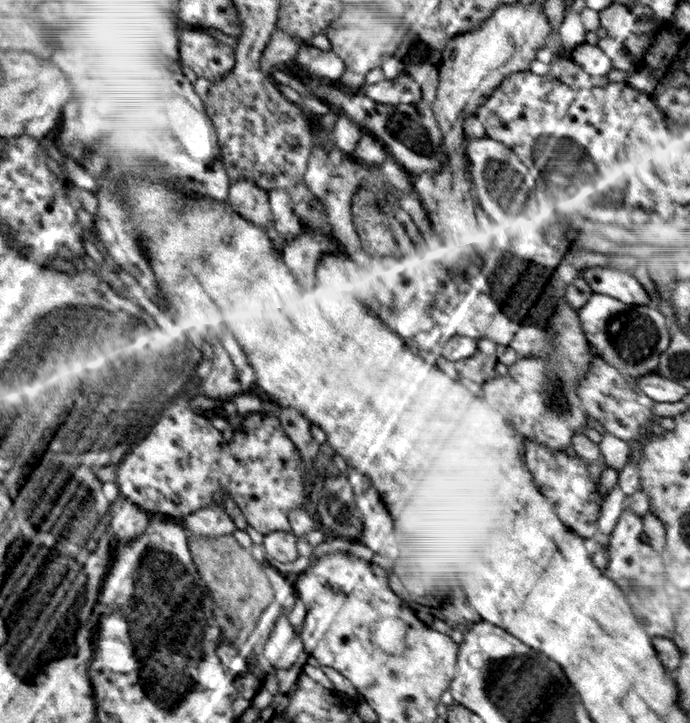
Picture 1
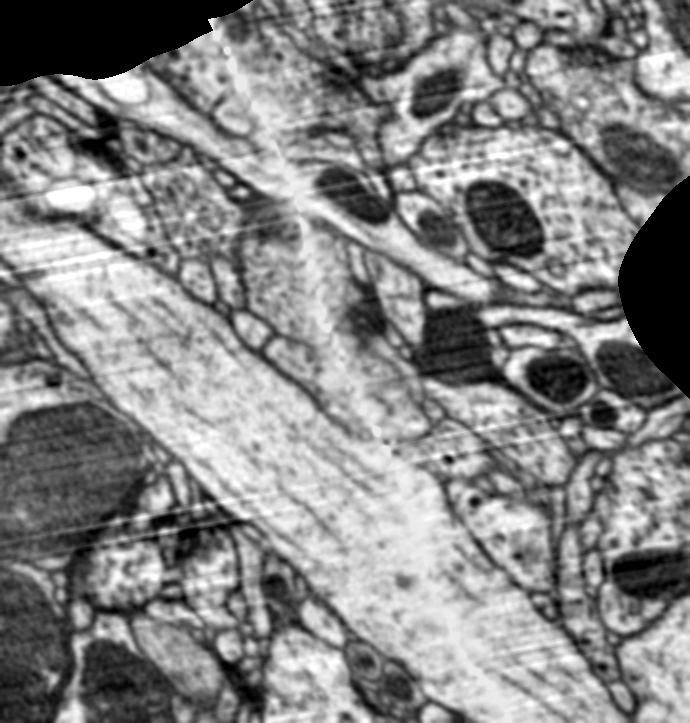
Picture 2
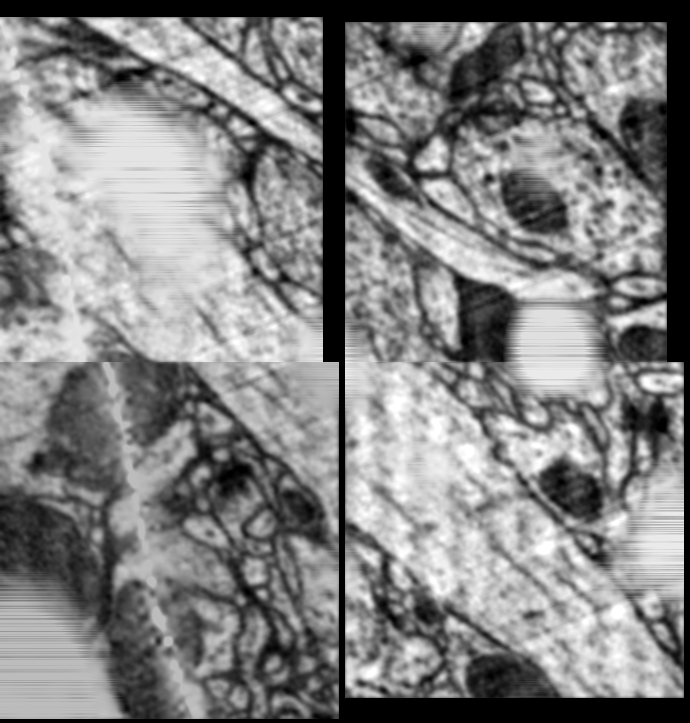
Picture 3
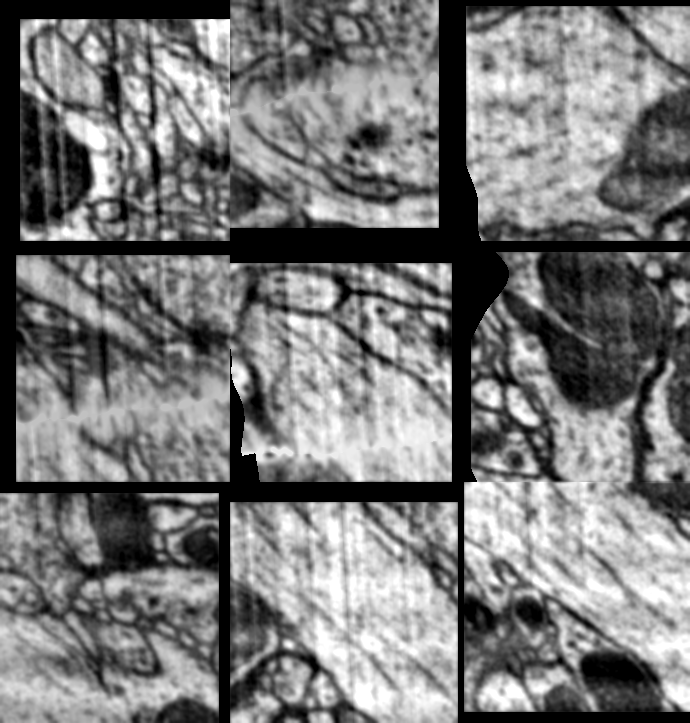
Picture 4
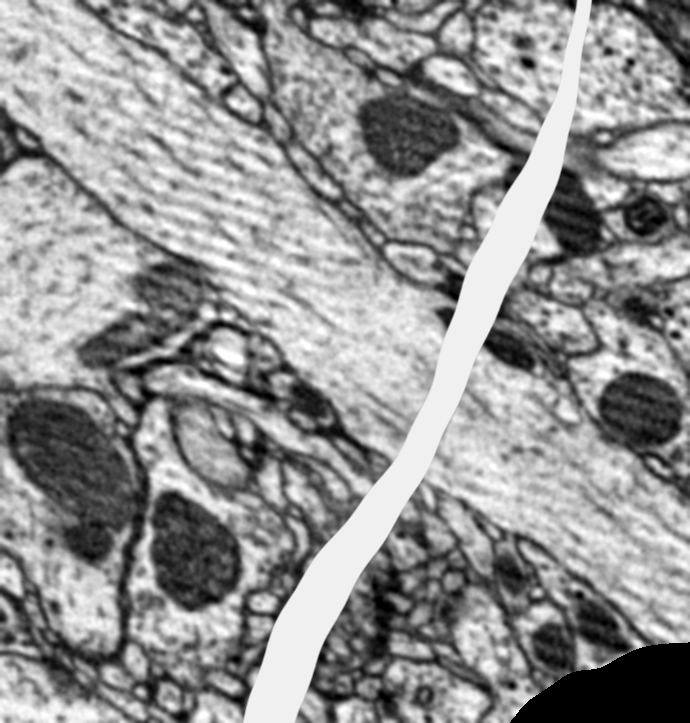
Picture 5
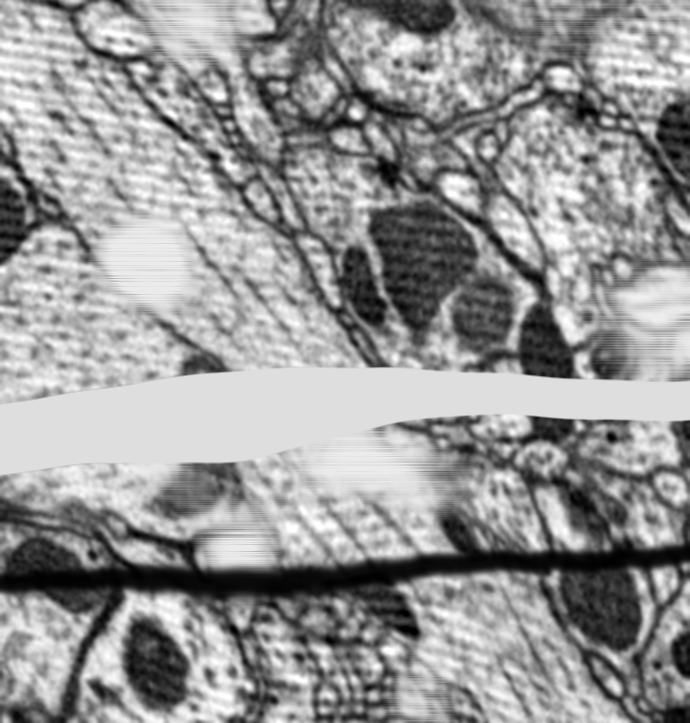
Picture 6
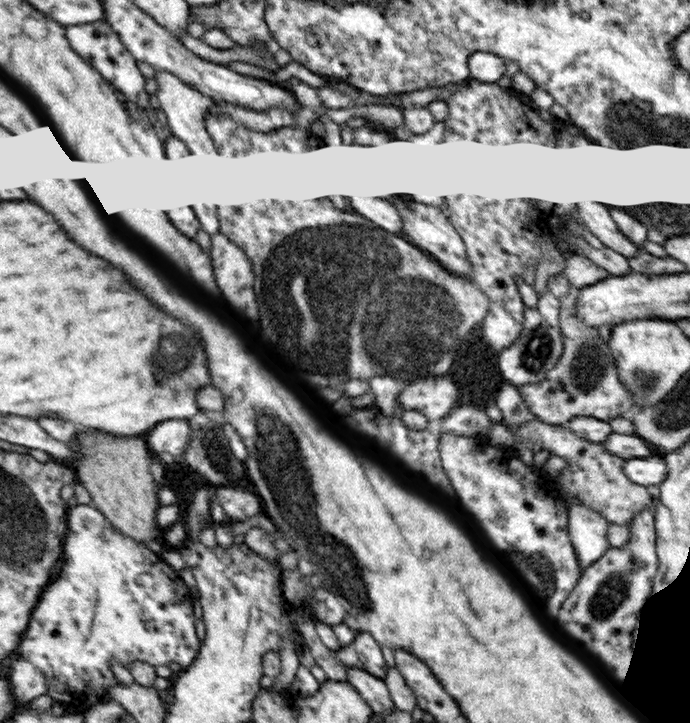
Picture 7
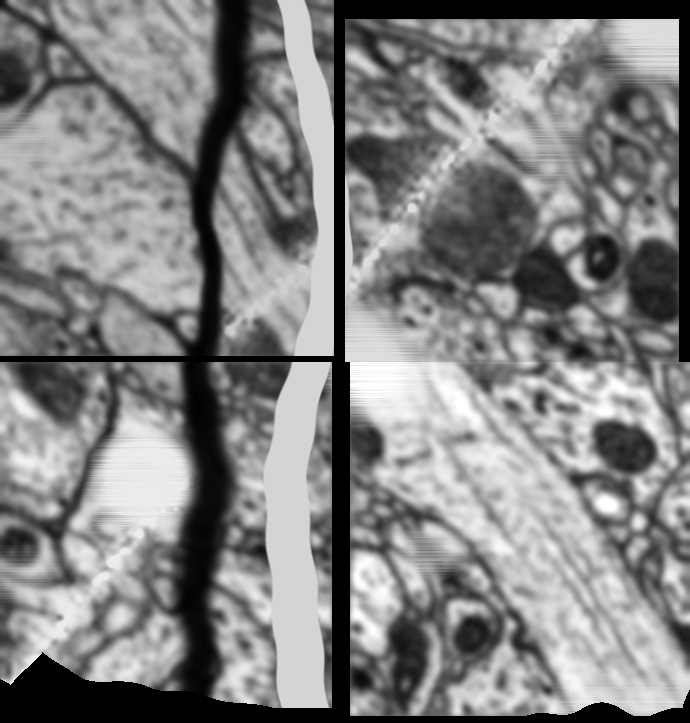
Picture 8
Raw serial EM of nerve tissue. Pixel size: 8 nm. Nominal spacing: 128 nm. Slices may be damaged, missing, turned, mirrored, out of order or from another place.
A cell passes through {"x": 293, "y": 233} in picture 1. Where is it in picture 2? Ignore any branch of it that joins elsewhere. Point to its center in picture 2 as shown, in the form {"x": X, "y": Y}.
{"x": 231, "y": 287}

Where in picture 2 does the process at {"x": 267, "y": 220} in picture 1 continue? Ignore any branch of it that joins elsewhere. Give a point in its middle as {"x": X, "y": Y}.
{"x": 196, "y": 275}

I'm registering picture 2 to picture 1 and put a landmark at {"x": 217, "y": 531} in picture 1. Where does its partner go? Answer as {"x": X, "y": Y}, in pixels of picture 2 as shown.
{"x": 169, "y": 634}

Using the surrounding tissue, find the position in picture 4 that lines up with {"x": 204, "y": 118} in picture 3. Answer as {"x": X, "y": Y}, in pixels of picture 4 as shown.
{"x": 65, "y": 345}

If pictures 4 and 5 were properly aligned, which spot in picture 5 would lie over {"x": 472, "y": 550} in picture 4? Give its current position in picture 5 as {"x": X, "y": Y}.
{"x": 450, "y": 500}

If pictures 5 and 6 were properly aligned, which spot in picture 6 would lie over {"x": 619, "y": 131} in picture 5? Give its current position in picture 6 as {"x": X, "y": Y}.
{"x": 612, "y": 269}

